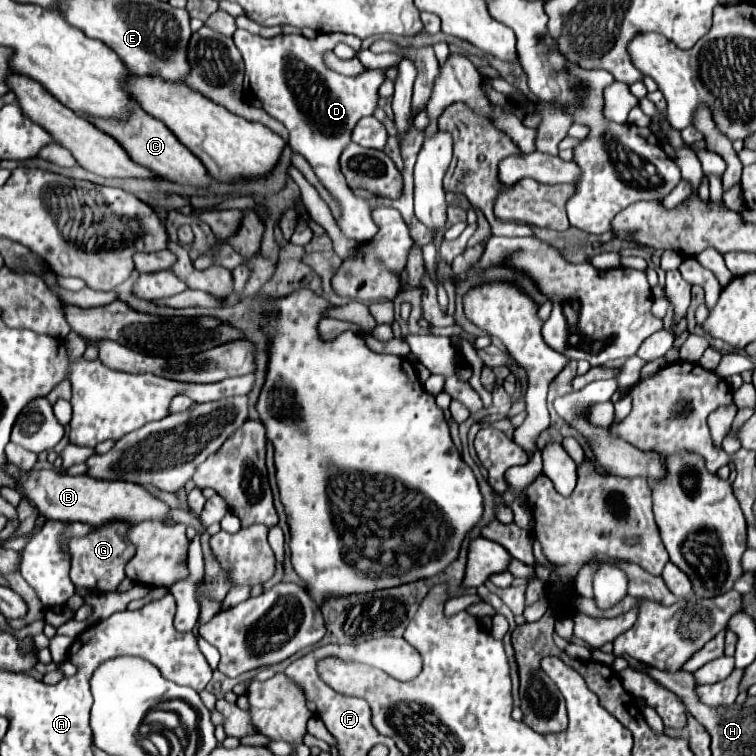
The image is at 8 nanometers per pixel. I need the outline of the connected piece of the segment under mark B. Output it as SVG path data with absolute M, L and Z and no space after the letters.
M12 463L4 465L4 469L16 481L16 491L22 493L22 497L28 497L46 519L56 519L56 521L70 521L72 519L72 521L88 523L92 527L98 527L106 521L114 521L114 519L130 521L132 525L142 523L146 519L166 521L168 505L162 503L158 497L150 495L146 489L142 489L136 483L98 481L88 475L72 477L72 475L56 473L54 469L22 471Z

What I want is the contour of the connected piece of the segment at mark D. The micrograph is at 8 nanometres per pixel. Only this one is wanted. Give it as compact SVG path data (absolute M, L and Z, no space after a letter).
M238 29L234 33L234 43L244 59L244 98L252 106L260 107L278 119L290 133L290 147L304 155L312 165L324 187L340 201L342 217L338 227L346 237L360 243L372 241L378 233L366 199L356 197L340 171L338 159L342 149L350 143L350 129L358 119L372 115L378 105L378 87L384 81L384 71L374 69L358 77L344 77L324 67L322 53L328 49L328 39L352 39L352 35L330 33L318 35L316 39L306 39L304 35L280 33L270 39L252 35Z

